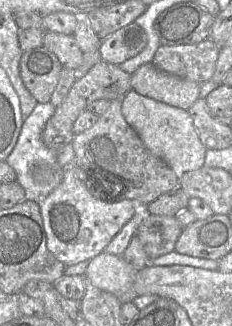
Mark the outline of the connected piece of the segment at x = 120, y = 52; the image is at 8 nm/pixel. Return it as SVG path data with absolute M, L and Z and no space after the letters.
M132 22L103 39L99 52L103 61L117 65L138 55L147 43L145 31Z

